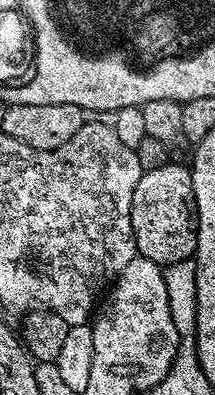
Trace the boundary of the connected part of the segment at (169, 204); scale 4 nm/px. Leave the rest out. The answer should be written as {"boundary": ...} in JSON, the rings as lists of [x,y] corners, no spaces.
{"boundary":[[[167,161],[160,169],[143,171],[132,193],[132,233],[138,255],[156,261],[164,269],[176,261],[194,258],[198,244],[198,212],[194,209],[194,190],[190,167]]]}

